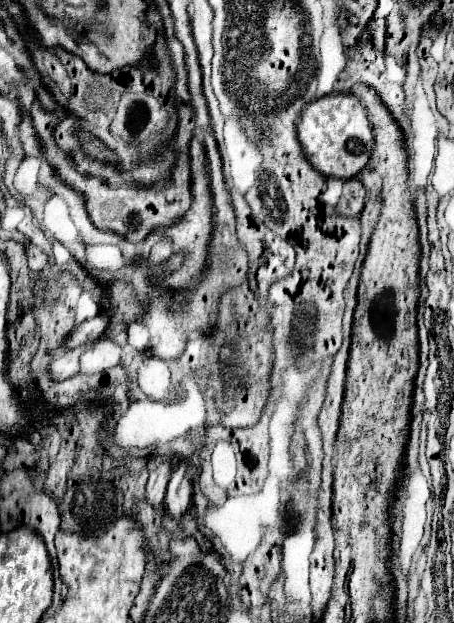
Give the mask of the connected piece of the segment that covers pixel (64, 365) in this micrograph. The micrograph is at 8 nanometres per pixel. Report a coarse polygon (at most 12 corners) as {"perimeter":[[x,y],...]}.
{"perimeter":[[92,345],[56,355],[48,365],[54,381],[74,377],[78,357]]}

